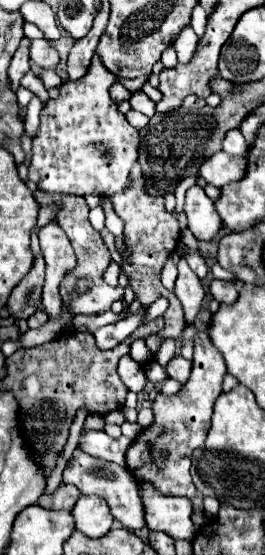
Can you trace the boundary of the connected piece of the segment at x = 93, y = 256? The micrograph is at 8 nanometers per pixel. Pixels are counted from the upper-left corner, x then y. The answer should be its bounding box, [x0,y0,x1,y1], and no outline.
[34,190,122,316]

